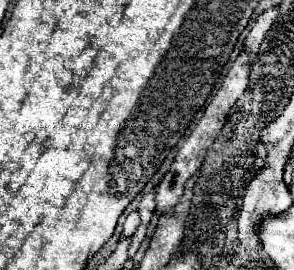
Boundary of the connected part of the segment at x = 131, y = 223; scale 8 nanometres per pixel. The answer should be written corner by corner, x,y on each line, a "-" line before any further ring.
131,211
123,223
123,235
133,235
137,231
141,223
141,217
139,217
139,211

